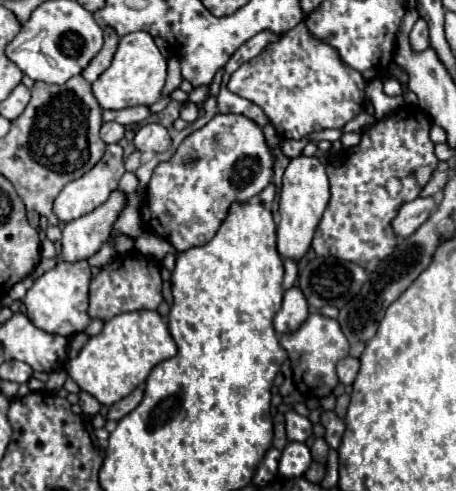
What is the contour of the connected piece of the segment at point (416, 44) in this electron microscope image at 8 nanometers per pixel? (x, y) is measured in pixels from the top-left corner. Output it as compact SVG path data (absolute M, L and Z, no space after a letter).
M418 18L418 22L414 24L414 28L412 28L412 32L410 32L410 46L412 46L414 52L422 52L422 50L426 50L426 48L430 46L426 20Z

